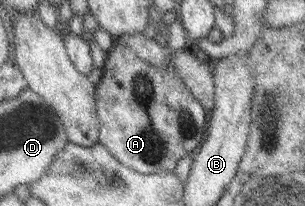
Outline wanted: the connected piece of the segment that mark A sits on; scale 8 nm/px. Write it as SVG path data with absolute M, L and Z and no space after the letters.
M179 18L170 27L170 46L167 47L169 66L156 67L142 61L129 47L115 44L107 52L102 68L102 76L95 85L96 113L99 121L98 144L104 147L128 169L136 173L168 173L176 169L176 163L184 155L193 155L206 137L207 112L186 87L184 80L174 69L170 50L176 50L189 45L189 39Z

